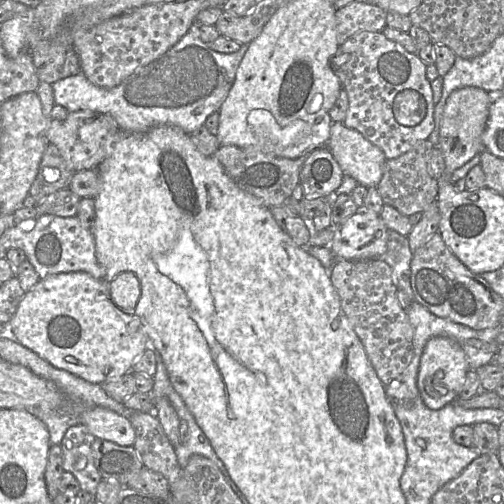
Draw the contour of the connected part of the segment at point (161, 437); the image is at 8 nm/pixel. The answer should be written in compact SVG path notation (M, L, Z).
M133 411L129 419L136 431L133 446L144 466L161 473L171 486L180 477L183 468L159 419L153 413L141 411Z

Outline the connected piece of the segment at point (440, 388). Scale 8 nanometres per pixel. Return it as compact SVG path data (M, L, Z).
M436 336L426 343L417 375L417 388L424 404L432 410L443 408L458 398L469 370L462 347L454 340Z

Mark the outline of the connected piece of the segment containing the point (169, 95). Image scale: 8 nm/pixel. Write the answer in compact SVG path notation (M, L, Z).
M195 21L189 31L165 54L148 65L138 68L116 87L108 89L94 85L82 72L54 82L51 86L55 104L63 106L69 113L91 111L108 114L116 120L120 131L127 134L144 134L155 127L169 125L191 135L211 114L219 112L249 46L243 45L232 54L218 53L200 39L198 24Z

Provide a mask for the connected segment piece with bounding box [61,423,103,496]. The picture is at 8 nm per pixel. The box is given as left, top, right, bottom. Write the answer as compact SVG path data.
M80 423L69 427L61 441L64 471L71 472L81 489L94 496L98 484L103 479L93 456L95 440L96 437Z

